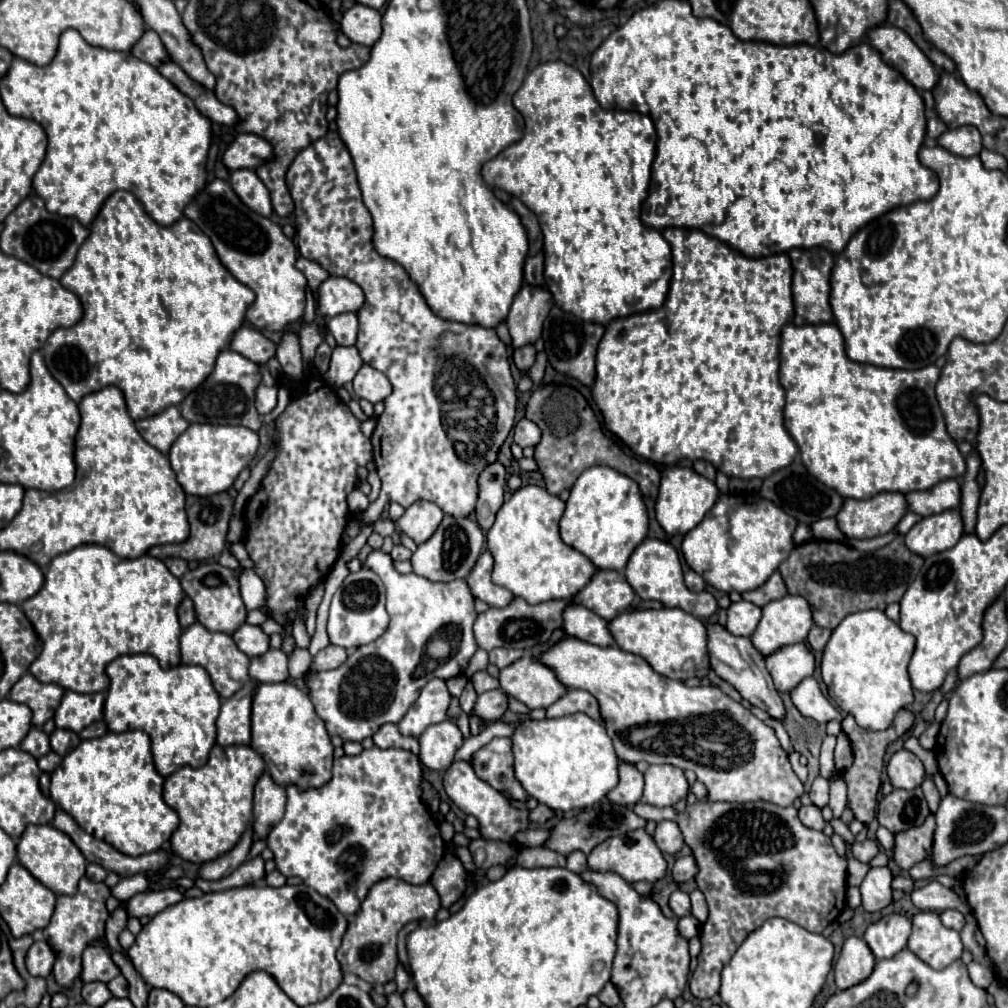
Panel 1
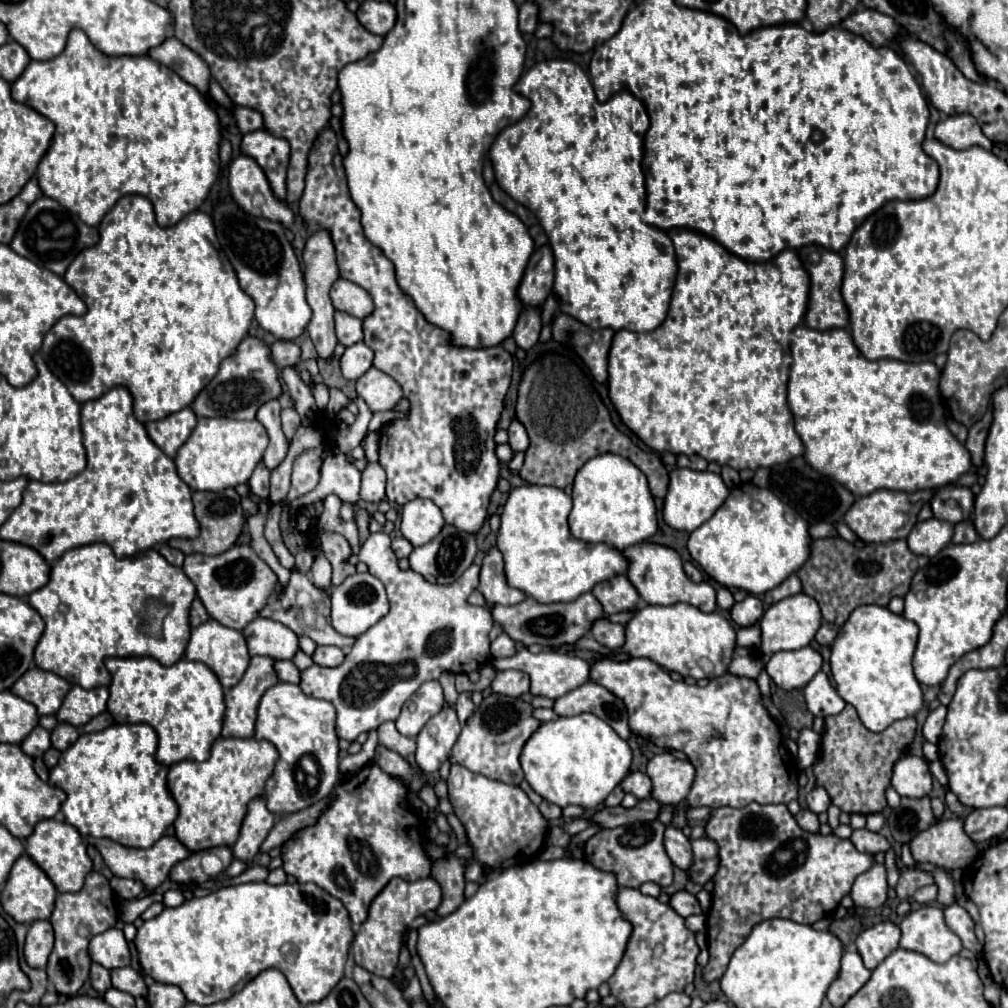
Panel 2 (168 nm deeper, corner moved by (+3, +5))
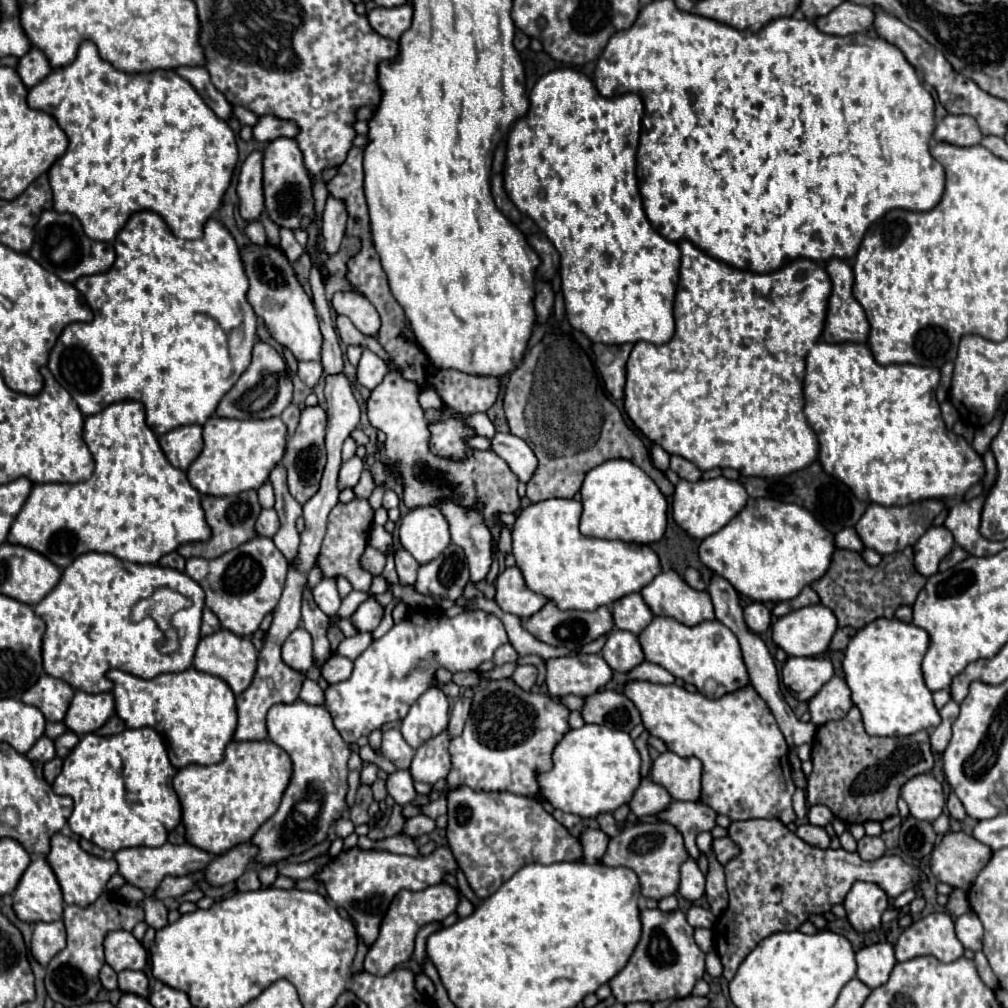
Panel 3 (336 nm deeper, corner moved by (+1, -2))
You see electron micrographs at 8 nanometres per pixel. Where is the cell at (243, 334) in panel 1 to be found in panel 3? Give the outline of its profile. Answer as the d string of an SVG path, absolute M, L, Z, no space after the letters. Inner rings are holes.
M304 360L298 362L298 378L306 386L314 388L318 384L320 376L322 376L322 364L320 362L304 362Z

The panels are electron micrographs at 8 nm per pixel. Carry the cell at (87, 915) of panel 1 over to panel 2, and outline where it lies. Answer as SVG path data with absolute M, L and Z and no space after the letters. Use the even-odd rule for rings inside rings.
M92 871L86 877L82 891L60 893L56 897L56 909L50 917L50 923L56 933L56 941L54 941L54 949L52 949L52 955L46 965L46 973L48 973L50 983L56 987L56 991L60 995L72 997L80 991L80 987L84 985L84 981L90 975L90 965L92 965L92 959L88 953L90 939L98 933L104 933L106 929L114 927L116 921L118 921L118 905L116 905L114 891L112 891L108 879L96 871Z

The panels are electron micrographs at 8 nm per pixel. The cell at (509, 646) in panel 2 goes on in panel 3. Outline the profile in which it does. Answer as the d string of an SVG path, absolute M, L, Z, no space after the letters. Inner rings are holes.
M508 642L508 644L502 644L496 652L494 652L494 664L496 666L502 666L502 664L506 664L506 662L516 662L516 658L518 658L518 654L516 654L516 650L512 648L512 644Z

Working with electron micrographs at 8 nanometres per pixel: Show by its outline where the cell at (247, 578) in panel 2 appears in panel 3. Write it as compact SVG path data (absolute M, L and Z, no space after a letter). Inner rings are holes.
M256 536L214 560L188 558L186 574L206 592L206 606L218 616L224 630L230 630L236 636L250 636L260 628L264 616L276 608L286 586L288 562L274 546L272 538Z

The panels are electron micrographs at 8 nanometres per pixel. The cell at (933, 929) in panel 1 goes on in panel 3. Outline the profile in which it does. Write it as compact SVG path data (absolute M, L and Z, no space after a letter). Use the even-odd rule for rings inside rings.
M936 912L912 922L900 934L894 950L898 962L916 956L936 956L940 962L954 962L962 956L964 946L954 934L952 916L948 916L948 912Z

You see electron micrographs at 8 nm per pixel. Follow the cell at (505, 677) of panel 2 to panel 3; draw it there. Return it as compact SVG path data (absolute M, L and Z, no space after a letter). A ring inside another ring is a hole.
M518 666L516 672L512 674L512 682L528 692L534 686L536 676L538 676L538 670L534 666Z

